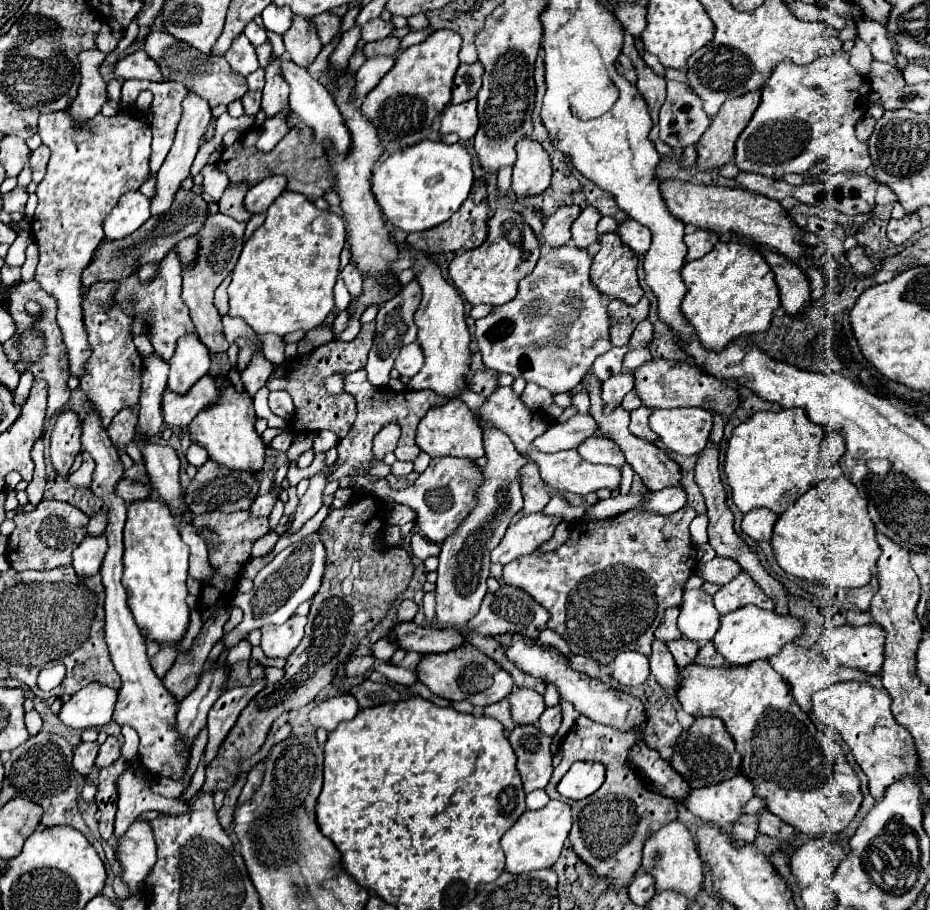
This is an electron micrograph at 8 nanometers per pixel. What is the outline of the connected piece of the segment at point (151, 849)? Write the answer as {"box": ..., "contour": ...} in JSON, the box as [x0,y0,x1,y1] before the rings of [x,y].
{"box":[119,820,155,890],"contour":[[[135,820],[125,836],[119,838],[119,862],[123,866],[123,880],[131,890],[139,890],[155,864],[155,840],[149,822]]]}

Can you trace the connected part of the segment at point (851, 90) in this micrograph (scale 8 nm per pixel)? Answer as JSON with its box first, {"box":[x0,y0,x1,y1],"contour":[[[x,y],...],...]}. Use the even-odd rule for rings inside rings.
{"box":[735,52,873,180],"contour":[[[837,52],[821,56],[807,66],[797,66],[791,60],[781,60],[773,68],[769,80],[763,86],[761,104],[755,110],[747,128],[739,134],[735,144],[735,158],[739,170],[757,172],[769,178],[783,178],[785,174],[809,174],[813,180],[829,180],[839,172],[851,172],[859,176],[873,176],[873,162],[869,158],[867,144],[855,136],[855,124],[863,118],[863,100],[869,100],[869,84],[849,64],[849,52]]]}

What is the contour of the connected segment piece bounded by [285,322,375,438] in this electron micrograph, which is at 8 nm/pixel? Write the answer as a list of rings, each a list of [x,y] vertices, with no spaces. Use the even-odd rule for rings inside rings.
[[[375,322],[363,324],[359,336],[353,342],[343,342],[343,340],[331,340],[319,348],[315,348],[309,354],[309,360],[301,364],[299,360],[291,362],[291,374],[287,374],[287,386],[285,390],[293,398],[295,404],[295,416],[289,420],[289,428],[295,434],[313,434],[321,430],[331,430],[337,434],[337,438],[345,438],[349,428],[355,422],[357,408],[355,408],[355,398],[349,394],[329,394],[323,386],[325,376],[331,374],[351,374],[355,370],[365,368],[367,363],[367,354],[373,344],[375,336]],[[291,376],[297,376],[291,382]]]

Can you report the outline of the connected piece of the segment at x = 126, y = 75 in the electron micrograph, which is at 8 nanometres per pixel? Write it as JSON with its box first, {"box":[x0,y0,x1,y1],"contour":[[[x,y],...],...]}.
{"box":[115,48,165,82],"contour":[[[139,48],[133,54],[129,54],[127,58],[119,60],[115,64],[115,76],[121,80],[129,80],[129,78],[151,80],[151,82],[163,82],[165,80],[157,62],[153,58],[149,58],[143,48]]]}

